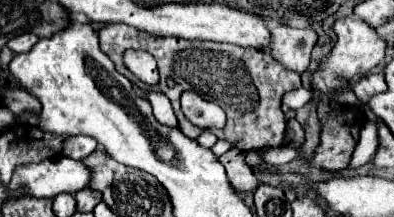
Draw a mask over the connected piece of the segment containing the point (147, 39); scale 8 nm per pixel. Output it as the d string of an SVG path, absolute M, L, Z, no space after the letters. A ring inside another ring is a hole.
M107 24L99 30L101 50L115 62L115 68L123 66L125 50L145 50L149 52L159 66L159 84L153 90L161 90L169 96L179 128L191 136L199 136L195 128L179 108L179 96L183 90L195 90L205 94L207 100L217 102L227 114L227 126L221 130L221 138L231 142L233 148L243 152L263 150L273 146L285 146L285 128L287 120L281 112L281 96L289 90L301 86L301 76L297 72L285 70L273 56L255 48L241 48L235 44L223 42L201 42L201 40L181 40L181 38L155 38L147 32L141 32L125 24ZM167 78L175 80L175 86L167 84Z

